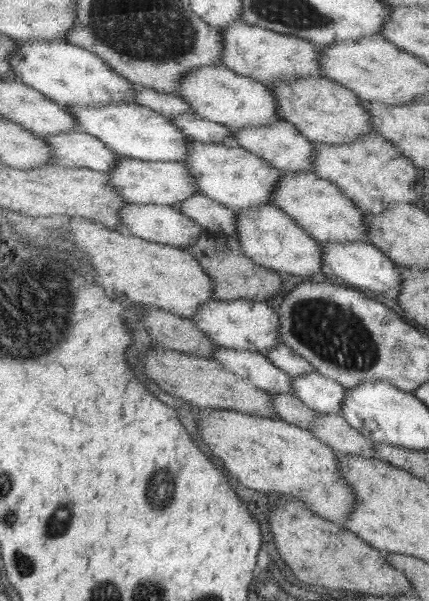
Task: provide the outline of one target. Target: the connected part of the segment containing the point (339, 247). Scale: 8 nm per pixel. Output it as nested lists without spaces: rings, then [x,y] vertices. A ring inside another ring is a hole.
[[[322,242],[324,246],[324,263],[327,269],[333,271],[335,277],[349,286],[355,286],[359,290],[371,290],[371,292],[385,294],[391,290],[399,289],[401,274],[399,266],[387,258],[376,246],[369,242]]]

